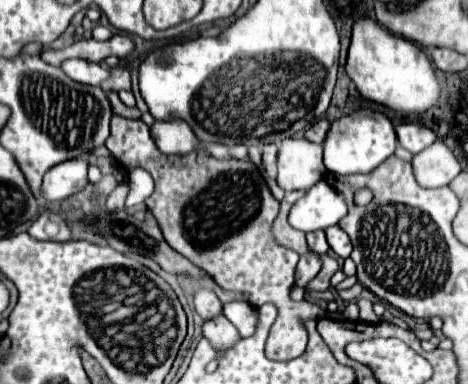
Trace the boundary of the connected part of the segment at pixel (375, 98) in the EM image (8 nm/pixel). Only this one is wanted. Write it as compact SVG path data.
M370 18L354 24L346 74L352 78L364 98L398 112L420 114L436 106L440 98L440 84L426 54L414 42L392 36L386 28Z

